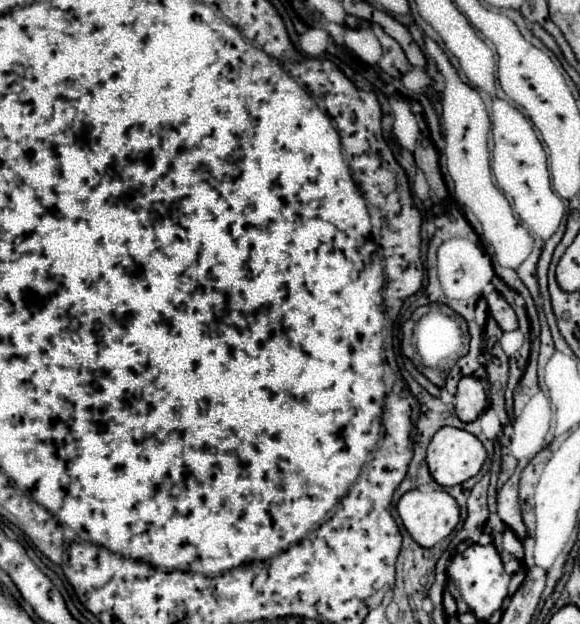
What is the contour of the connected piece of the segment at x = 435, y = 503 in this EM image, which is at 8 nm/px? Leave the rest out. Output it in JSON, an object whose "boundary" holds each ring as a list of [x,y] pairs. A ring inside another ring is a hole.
{"boundary":[[[410,490],[406,492],[398,506],[398,516],[404,524],[404,528],[410,532],[410,536],[424,548],[432,548],[440,540],[444,540],[460,522],[460,512],[456,500],[446,492],[446,490],[430,490],[430,492],[420,492],[420,490]]]}

